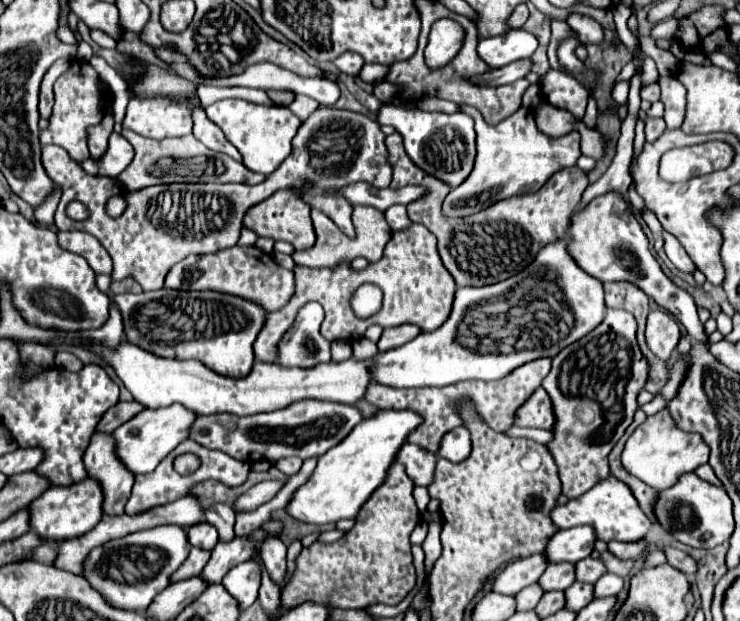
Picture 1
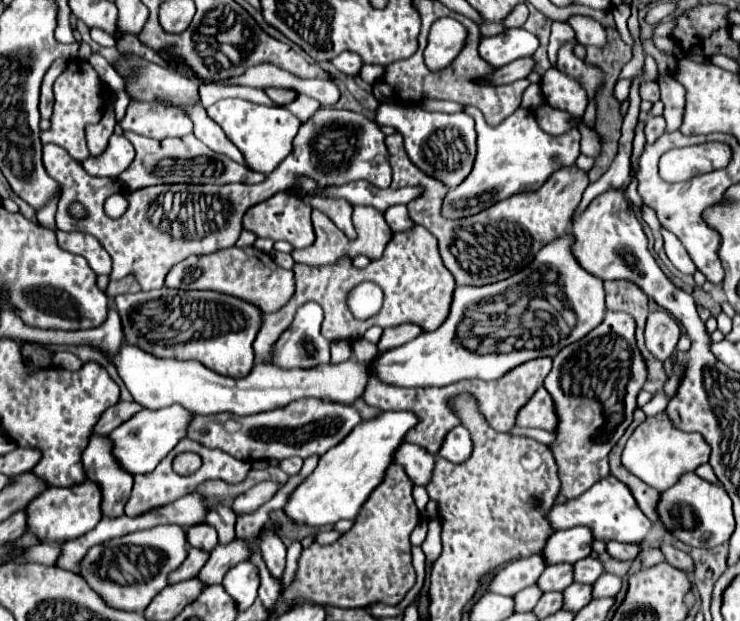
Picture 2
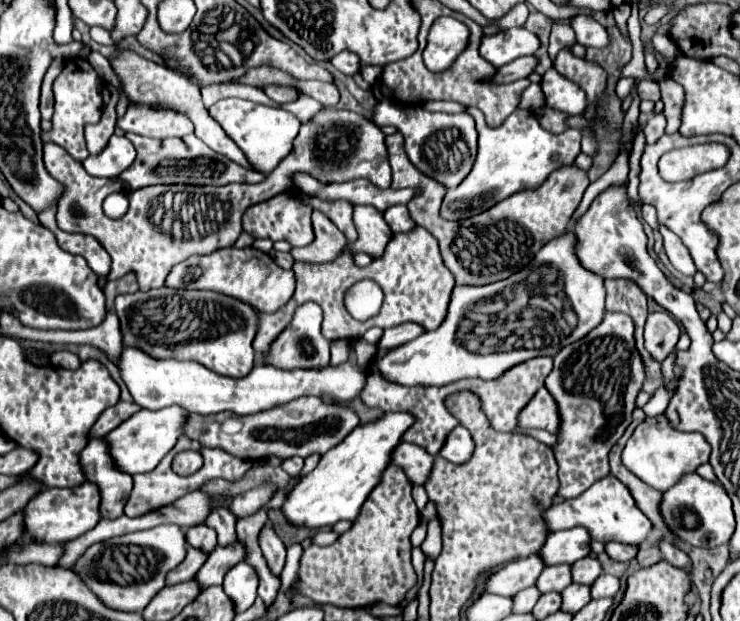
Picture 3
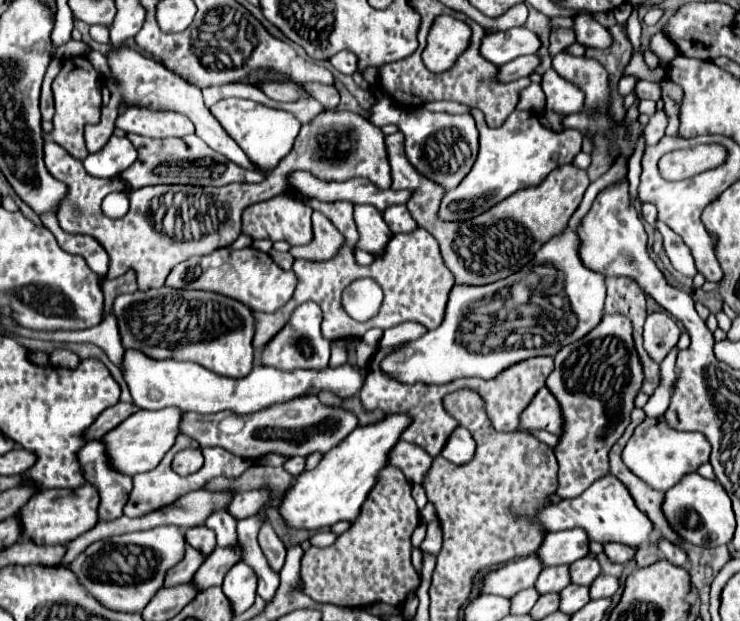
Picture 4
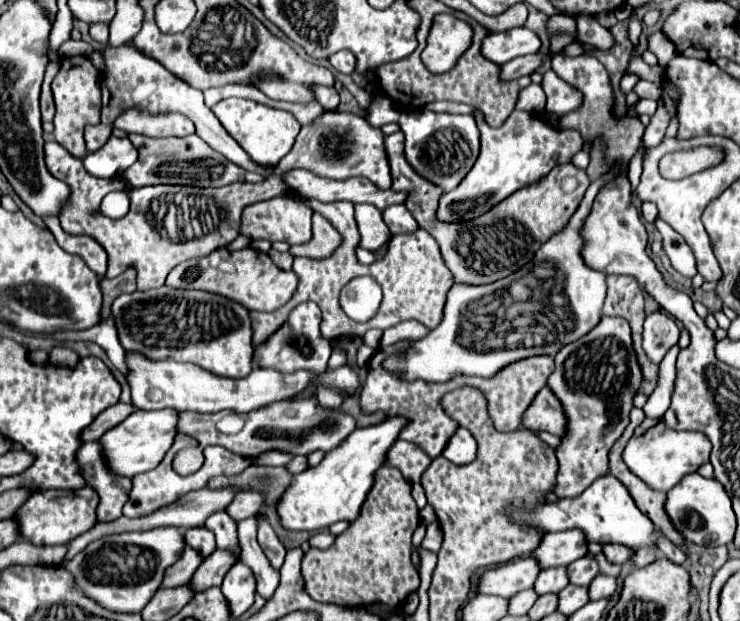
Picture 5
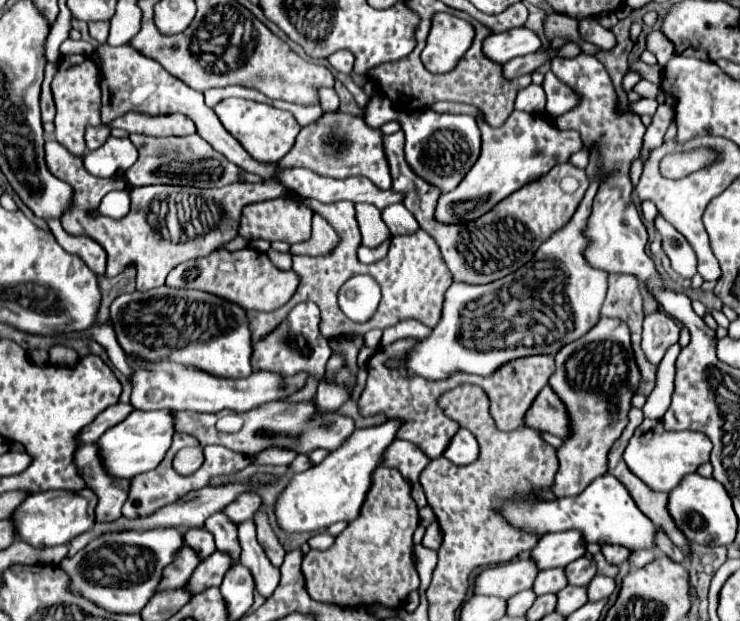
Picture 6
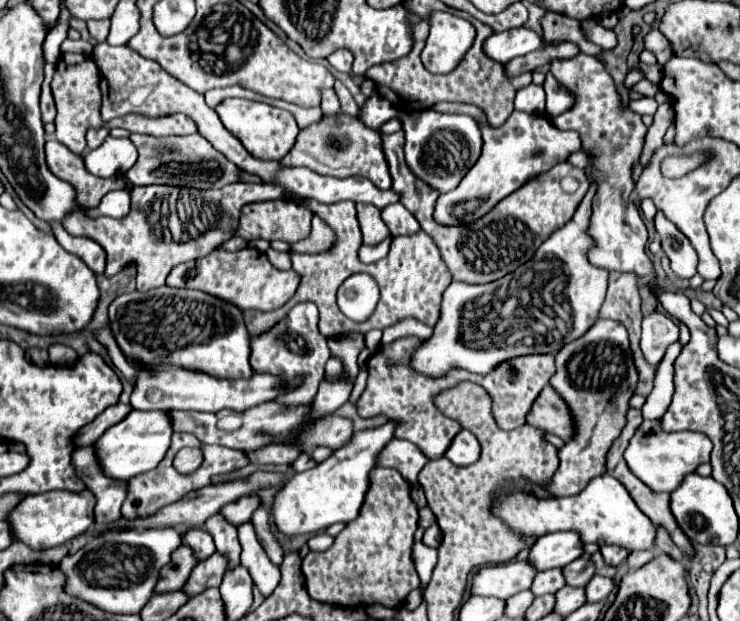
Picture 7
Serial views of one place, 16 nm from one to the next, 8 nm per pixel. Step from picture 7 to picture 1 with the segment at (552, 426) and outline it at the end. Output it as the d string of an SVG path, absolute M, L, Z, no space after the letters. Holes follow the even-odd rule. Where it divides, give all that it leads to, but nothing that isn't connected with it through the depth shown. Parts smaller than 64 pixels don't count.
M536 388L536 392L532 392L532 396L516 410L516 426L552 430L554 426L552 404L542 388Z

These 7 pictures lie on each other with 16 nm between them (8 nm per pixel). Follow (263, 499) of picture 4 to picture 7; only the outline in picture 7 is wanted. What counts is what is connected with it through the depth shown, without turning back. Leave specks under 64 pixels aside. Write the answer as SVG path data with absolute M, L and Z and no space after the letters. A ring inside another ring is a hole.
M248 494L248 496L240 496L232 504L226 504L220 512L228 518L228 522L232 522L234 526L240 526L240 524L244 524L246 520L252 518L252 512L256 510L256 504L260 504L260 496L258 494Z

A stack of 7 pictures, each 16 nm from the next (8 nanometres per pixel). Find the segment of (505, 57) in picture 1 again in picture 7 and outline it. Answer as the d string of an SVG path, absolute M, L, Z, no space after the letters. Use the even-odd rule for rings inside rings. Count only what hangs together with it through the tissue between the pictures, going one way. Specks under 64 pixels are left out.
M520 26L520 28L512 28L512 30L492 34L490 38L486 38L484 54L500 64L506 64L508 60L530 54L530 52L538 50L540 46L542 46L542 38L534 30ZM514 52L518 52L518 54L514 54Z

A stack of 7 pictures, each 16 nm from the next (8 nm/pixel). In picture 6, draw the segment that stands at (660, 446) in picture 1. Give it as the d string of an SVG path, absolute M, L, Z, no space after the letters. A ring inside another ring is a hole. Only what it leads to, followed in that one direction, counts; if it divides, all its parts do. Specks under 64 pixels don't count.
M646 418L630 438L626 450L624 450L624 462L644 484L648 484L652 490L670 492L680 480L696 472L696 468L710 460L712 442L700 434L700 432L674 432L666 430L662 420L650 420Z

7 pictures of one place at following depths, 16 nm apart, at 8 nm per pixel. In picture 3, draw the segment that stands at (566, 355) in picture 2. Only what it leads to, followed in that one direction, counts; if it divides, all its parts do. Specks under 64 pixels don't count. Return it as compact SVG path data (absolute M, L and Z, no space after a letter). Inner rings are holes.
M606 312L604 320L582 340L576 344L564 346L554 356L554 368L544 380L544 388L556 400L560 412L560 432L554 444L554 456L558 462L558 478L560 478L560 496L576 498L586 492L596 480L610 474L608 468L608 452L620 440L628 424L632 422L632 412L636 408L636 396L644 384L644 362L634 342L634 322L624 312Z

